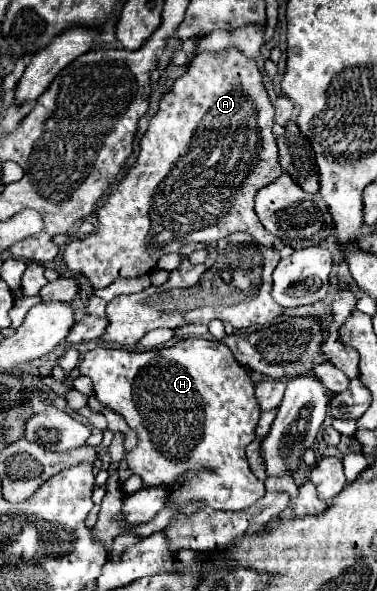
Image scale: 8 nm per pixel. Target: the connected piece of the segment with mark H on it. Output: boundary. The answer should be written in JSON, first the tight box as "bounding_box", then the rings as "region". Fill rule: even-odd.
{"bounding_box":[78,338,264,510],"region":[[[186,338],[170,348],[144,352],[100,346],[82,356],[78,370],[82,376],[92,378],[96,398],[106,408],[122,414],[126,424],[138,432],[138,446],[126,454],[132,474],[138,474],[146,486],[174,484],[170,506],[200,498],[216,510],[242,510],[264,496],[264,484],[250,472],[244,452],[254,440],[254,426],[260,418],[260,408],[254,398],[254,380],[250,372],[234,360],[224,342]]]}

